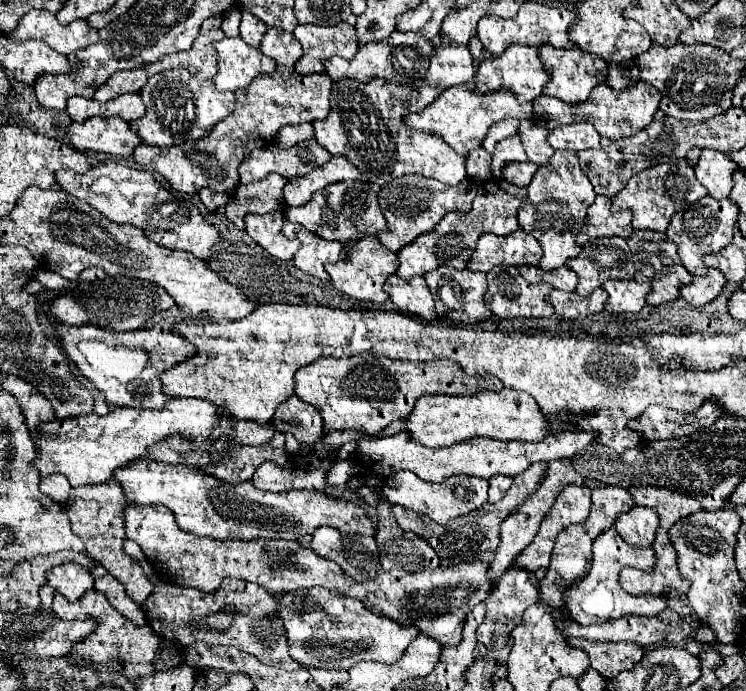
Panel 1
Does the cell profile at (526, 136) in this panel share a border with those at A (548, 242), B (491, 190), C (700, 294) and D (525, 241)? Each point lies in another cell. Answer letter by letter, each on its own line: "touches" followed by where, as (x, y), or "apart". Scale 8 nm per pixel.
A: touches (549, 159)
B: apart
C: apart
D: apart

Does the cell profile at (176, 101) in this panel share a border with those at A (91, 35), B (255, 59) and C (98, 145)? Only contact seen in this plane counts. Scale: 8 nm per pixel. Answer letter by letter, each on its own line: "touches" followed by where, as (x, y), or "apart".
A: apart
B: touches (220, 90)
C: touches (135, 132)

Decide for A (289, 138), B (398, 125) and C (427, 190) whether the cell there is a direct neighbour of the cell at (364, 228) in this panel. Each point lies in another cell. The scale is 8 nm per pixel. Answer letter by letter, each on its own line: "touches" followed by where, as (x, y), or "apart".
A: apart
B: touches (370, 183)
C: touches (382, 213)

